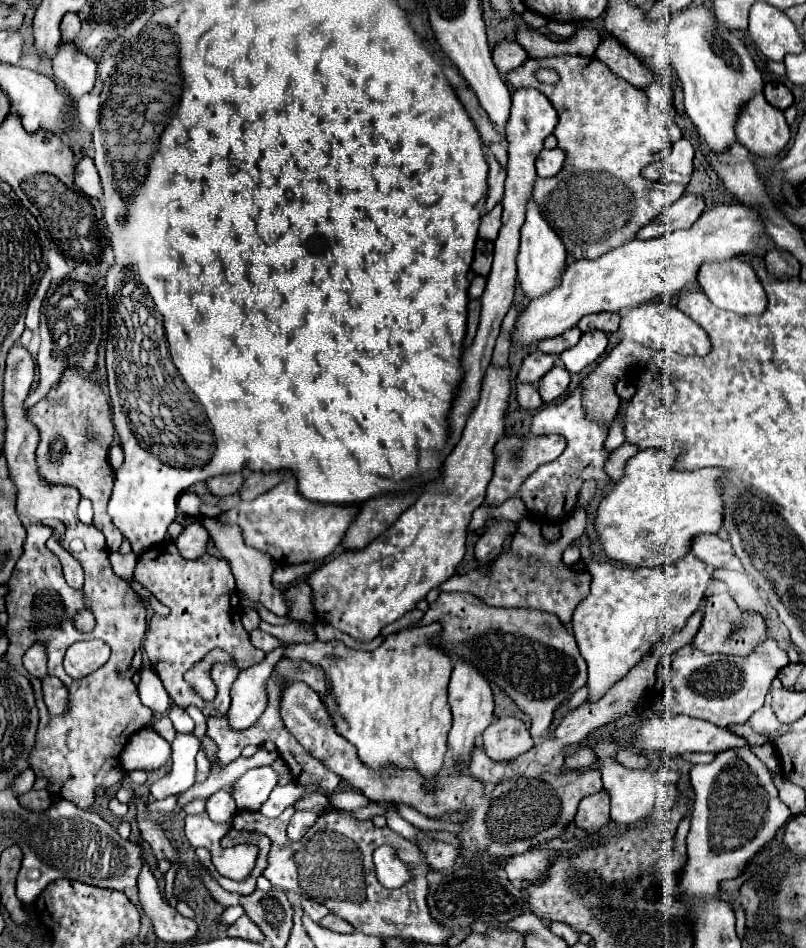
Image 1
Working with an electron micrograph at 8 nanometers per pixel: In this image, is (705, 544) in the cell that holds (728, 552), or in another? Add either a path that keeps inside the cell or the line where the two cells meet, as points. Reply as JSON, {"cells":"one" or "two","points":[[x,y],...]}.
{"cells":"one","points":[[718,545]]}

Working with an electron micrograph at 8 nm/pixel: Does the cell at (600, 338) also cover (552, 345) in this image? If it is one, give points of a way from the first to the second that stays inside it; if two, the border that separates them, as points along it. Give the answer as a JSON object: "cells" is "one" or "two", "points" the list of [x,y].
{"cells":"two","points":[[557,358],[566,349],[575,347],[582,333]]}

